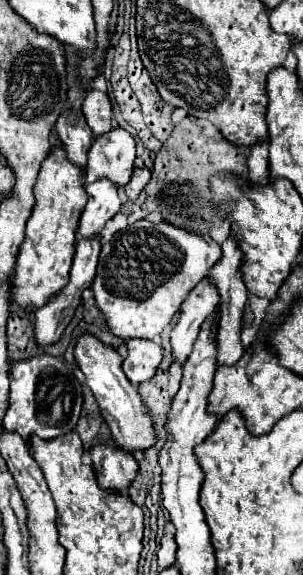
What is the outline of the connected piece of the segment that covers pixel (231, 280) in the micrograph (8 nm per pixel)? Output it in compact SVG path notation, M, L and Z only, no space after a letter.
M228 237L228 241L222 245L222 259L216 267L212 267L212 271L208 273L208 279L214 283L214 287L218 289L220 295L220 325L218 325L218 355L216 355L216 363L218 367L232 367L244 353L244 347L240 343L240 317L248 299L248 291L240 279L240 251L236 251L234 243L230 243L232 237Z

